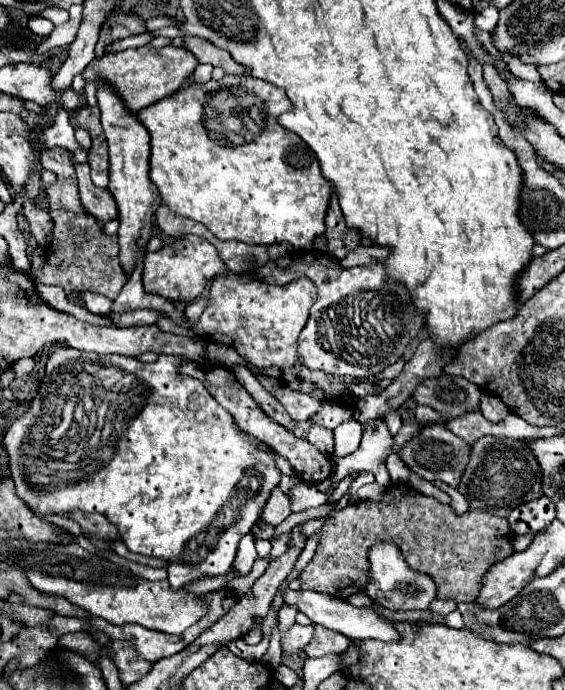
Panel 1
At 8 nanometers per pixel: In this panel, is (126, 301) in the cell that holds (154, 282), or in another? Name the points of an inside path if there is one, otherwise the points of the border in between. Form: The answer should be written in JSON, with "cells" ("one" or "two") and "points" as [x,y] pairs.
{"cells":"two","points":[[143,256],[142,281],[145,292],[162,296],[176,305],[186,305]]}

